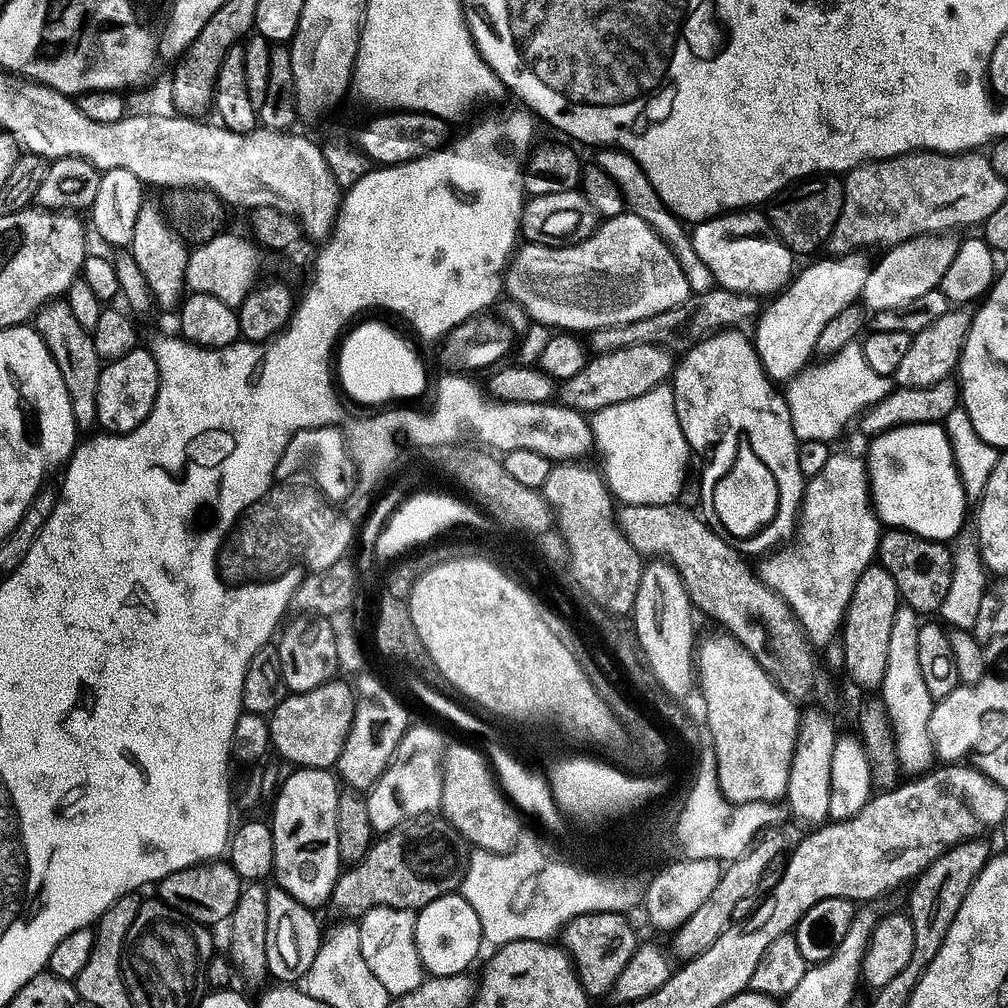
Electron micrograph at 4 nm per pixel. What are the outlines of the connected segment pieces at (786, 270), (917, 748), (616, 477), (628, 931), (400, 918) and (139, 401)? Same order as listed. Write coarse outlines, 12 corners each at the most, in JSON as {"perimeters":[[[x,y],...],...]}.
{"perimeters":[[[756,210],[701,221],[695,252],[723,290],[767,298],[795,253]],[[901,606],[882,699],[909,777],[937,763],[918,662],[922,616]],[[671,387],[595,413],[621,505],[681,499],[690,449]],[[618,912],[563,929],[589,997],[607,997],[638,939]],[[384,907],[358,921],[362,958],[392,998],[426,979],[415,912]],[[137,346],[103,365],[98,424],[138,430],[155,410],[162,364]]]}

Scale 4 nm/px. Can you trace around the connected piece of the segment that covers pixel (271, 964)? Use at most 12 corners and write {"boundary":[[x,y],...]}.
{"boundary":[[278,886],[268,891],[267,966],[303,981],[324,932]]}

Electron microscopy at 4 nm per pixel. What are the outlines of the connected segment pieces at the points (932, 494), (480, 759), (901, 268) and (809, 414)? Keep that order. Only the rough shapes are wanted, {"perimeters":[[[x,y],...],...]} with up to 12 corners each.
{"perimeters":[[[947,427],[866,455],[881,525],[947,545],[969,519]],[[484,752],[444,753],[443,819],[473,849],[521,843],[521,813]],[[954,234],[889,249],[861,296],[872,314],[937,291],[958,256]],[[851,344],[786,388],[805,481],[894,391]]]}

